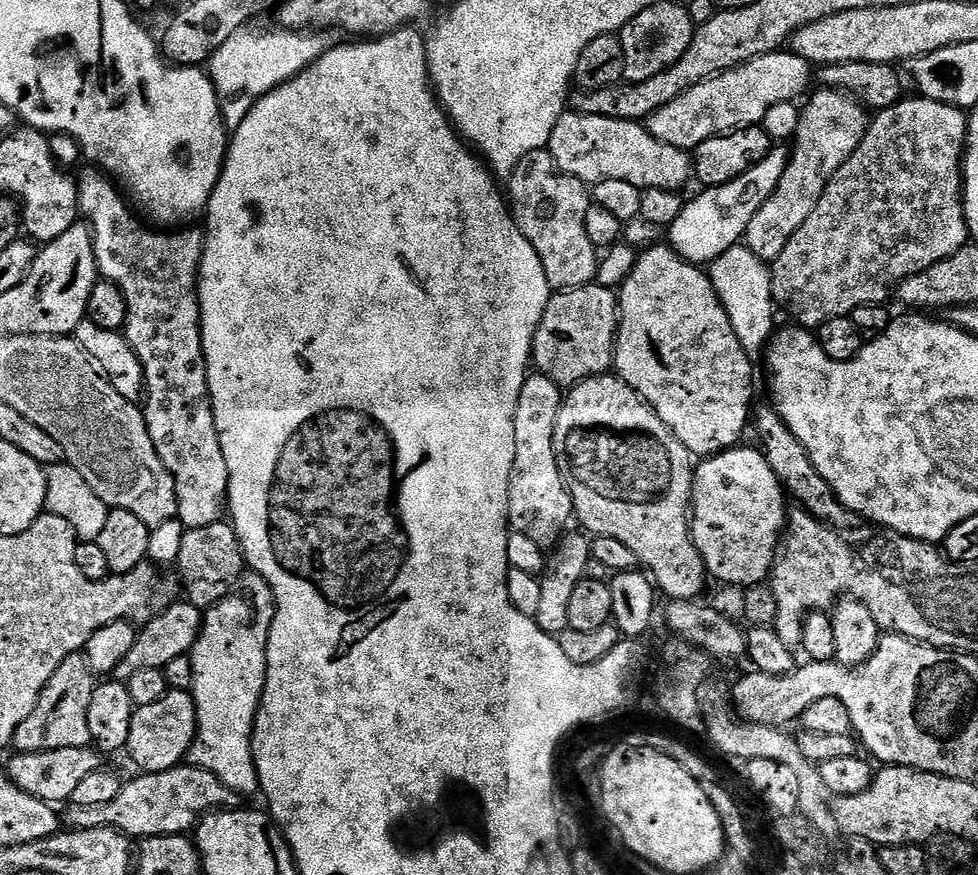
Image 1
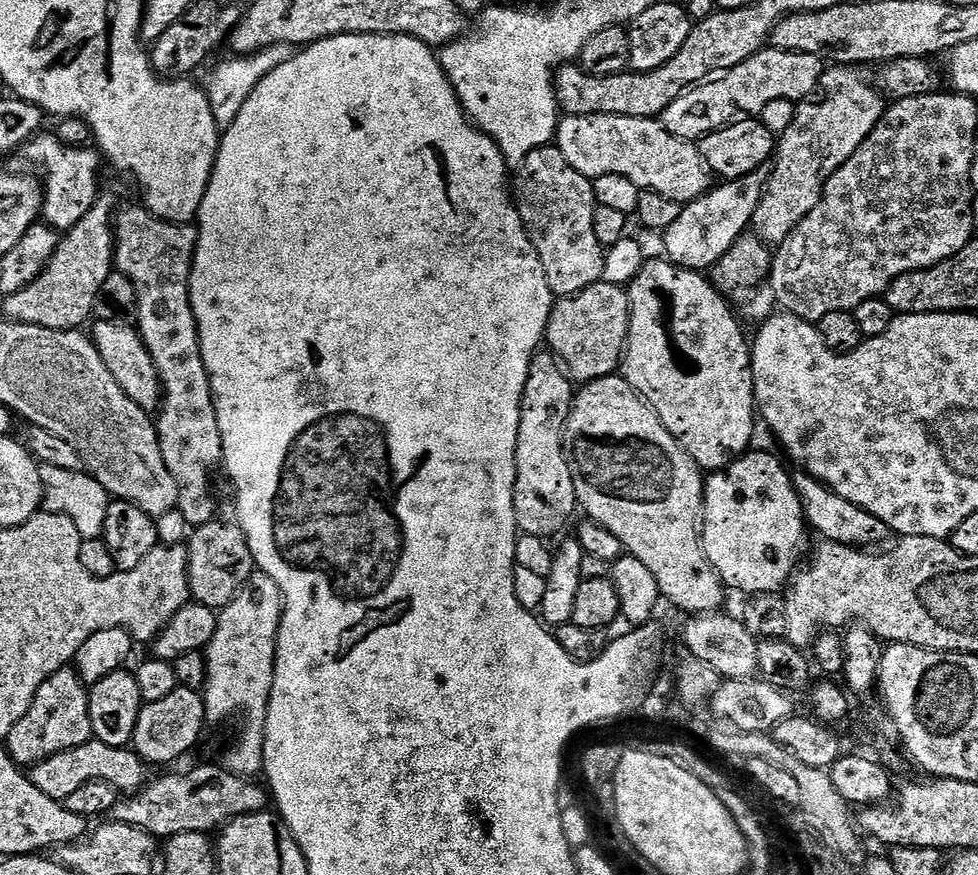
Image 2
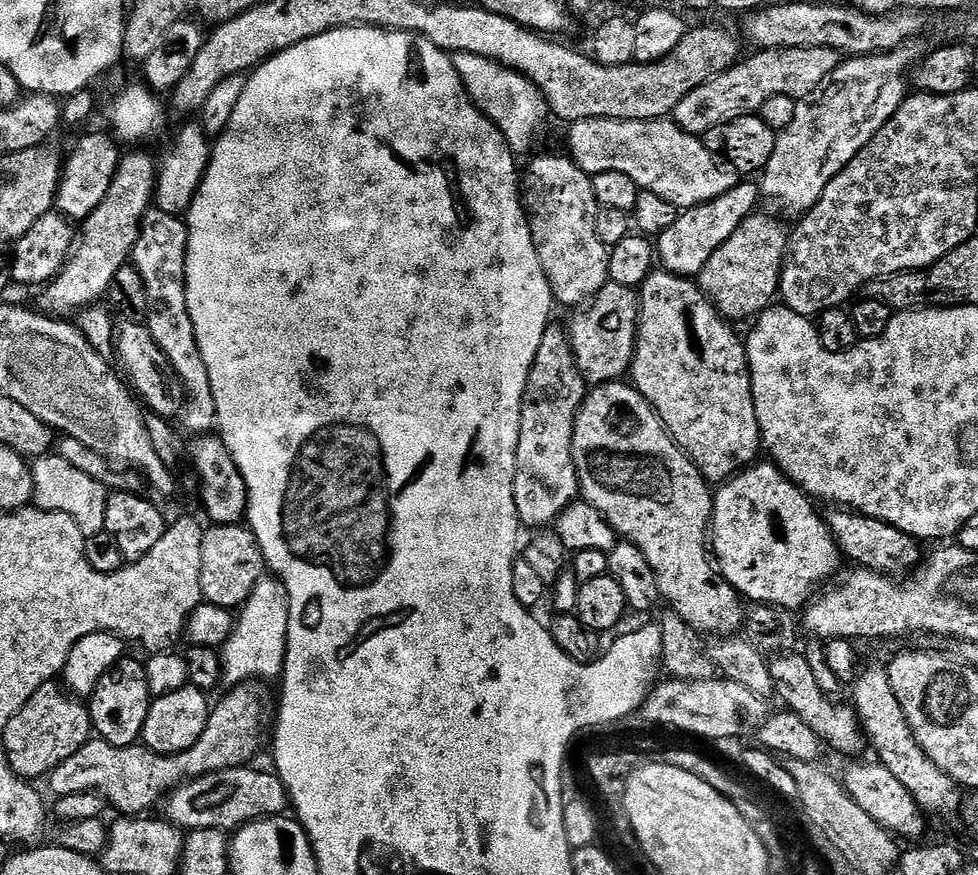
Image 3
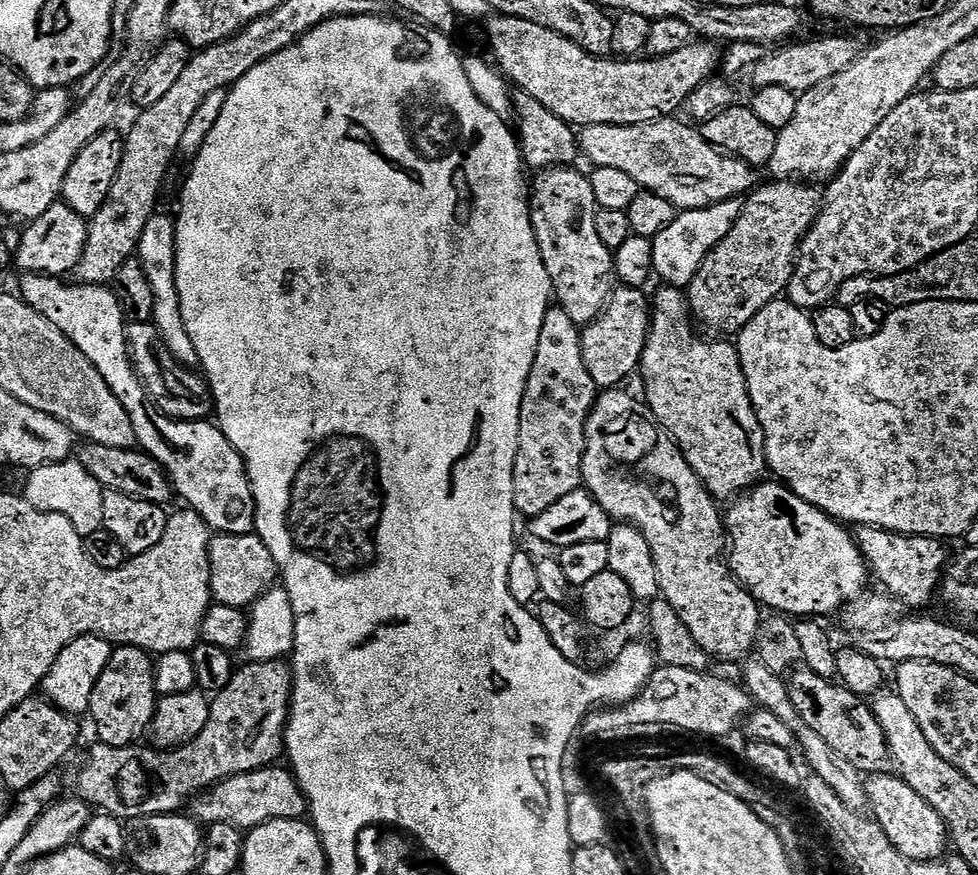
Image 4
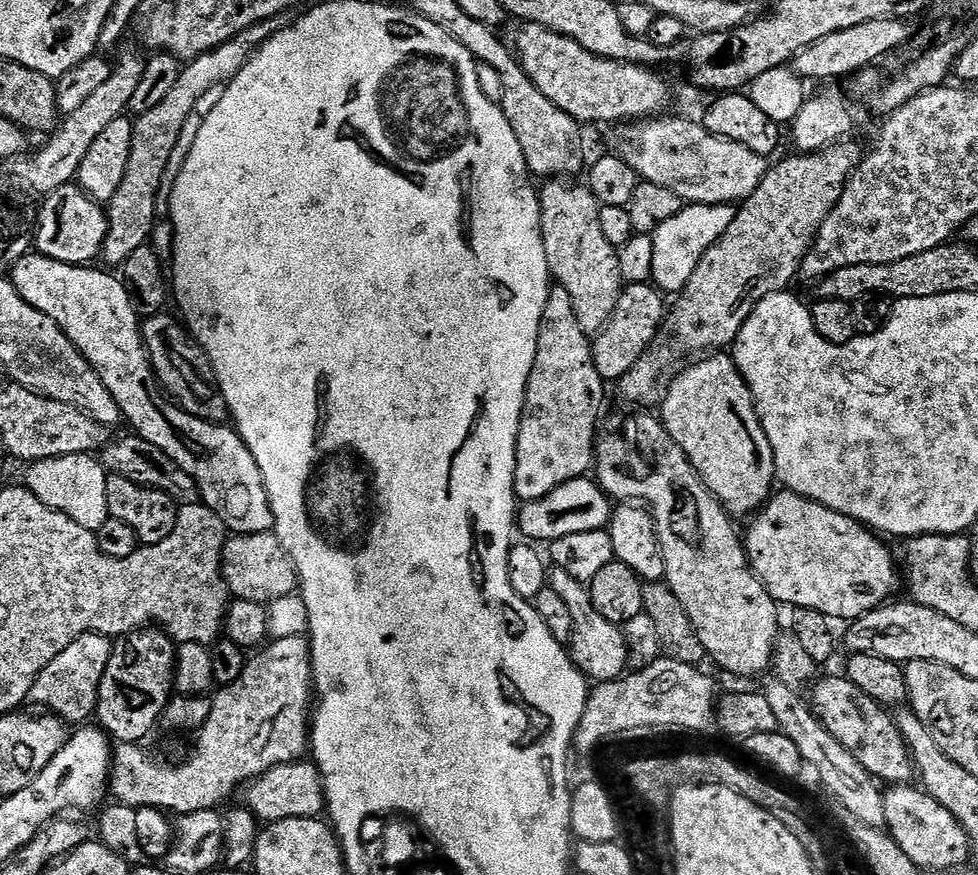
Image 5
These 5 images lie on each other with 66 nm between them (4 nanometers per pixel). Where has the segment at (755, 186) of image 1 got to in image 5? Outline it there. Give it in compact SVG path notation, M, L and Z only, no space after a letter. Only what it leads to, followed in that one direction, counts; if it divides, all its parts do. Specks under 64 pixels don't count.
M688 204L674 218L662 222L658 230L652 232L653 260L651 265L651 283L661 293L679 294L690 282L694 270L698 270L698 262L730 230L730 222L734 222L736 208L730 204Z

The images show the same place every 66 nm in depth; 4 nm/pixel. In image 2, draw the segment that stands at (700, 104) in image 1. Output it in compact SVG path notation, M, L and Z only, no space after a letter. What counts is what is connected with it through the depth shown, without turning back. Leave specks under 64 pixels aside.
M765 46L750 58L746 58L746 62L707 82L701 82L674 98L674 102L666 106L658 119L670 135L679 140L699 142L703 136L725 128L727 124L735 124L743 116L759 117L760 112L770 106L770 102L799 102L806 99L818 86L819 78L825 69L825 61L814 54L787 52Z

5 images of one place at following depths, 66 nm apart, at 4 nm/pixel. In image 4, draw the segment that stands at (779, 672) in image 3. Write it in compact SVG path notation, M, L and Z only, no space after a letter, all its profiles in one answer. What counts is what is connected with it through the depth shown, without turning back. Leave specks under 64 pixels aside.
M805 668L793 671L787 685L791 704L798 710L806 726L817 731L855 769L865 776L881 775L889 769L890 757L885 734L874 717L871 705L863 697Z

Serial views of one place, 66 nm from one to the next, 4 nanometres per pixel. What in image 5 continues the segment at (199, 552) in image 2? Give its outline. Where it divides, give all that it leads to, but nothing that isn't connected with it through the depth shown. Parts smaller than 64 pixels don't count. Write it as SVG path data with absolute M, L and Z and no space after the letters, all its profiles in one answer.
M272 532L233 535L224 545L220 572L224 575L224 585L235 599L255 604L270 605L278 598L293 595L298 588L296 568L284 555L278 538Z

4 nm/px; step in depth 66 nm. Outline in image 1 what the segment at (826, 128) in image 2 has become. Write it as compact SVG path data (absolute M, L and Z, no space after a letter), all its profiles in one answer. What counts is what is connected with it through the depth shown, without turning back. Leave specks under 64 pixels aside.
M832 89L818 90L806 106L801 107L786 170L774 194L754 214L747 227L745 247L765 262L776 260L785 249L786 242L813 213L829 181L861 144L870 123L864 106L853 98Z

